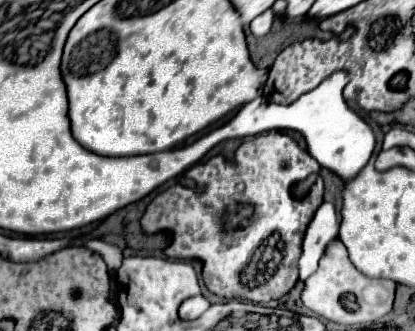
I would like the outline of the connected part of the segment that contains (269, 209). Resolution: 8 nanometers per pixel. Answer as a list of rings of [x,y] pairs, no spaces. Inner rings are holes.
[[[266,132],[266,134],[262,134],[262,136],[256,136],[254,140],[246,140],[246,142],[236,150],[232,162],[226,160],[224,156],[214,156],[214,158],[202,162],[202,164],[192,166],[192,168],[186,172],[186,178],[192,180],[192,186],[174,184],[174,186],[170,186],[168,190],[160,192],[160,194],[148,204],[148,208],[146,208],[140,224],[142,224],[142,230],[144,230],[146,234],[170,232],[172,240],[170,240],[168,248],[164,250],[164,254],[166,254],[168,258],[196,258],[196,260],[202,260],[202,278],[204,278],[204,284],[206,284],[206,288],[208,288],[210,292],[214,292],[216,296],[226,298],[226,300],[232,300],[232,298],[236,300],[236,298],[238,298],[238,300],[246,300],[246,302],[254,302],[254,304],[264,304],[264,302],[270,302],[270,300],[276,300],[276,298],[284,296],[284,294],[296,284],[296,280],[298,280],[298,258],[300,258],[300,252],[302,252],[302,238],[304,238],[306,226],[310,224],[314,212],[316,212],[318,206],[322,204],[322,190],[324,190],[322,178],[316,178],[312,184],[308,182],[308,178],[310,178],[312,174],[318,174],[318,170],[320,170],[318,162],[316,162],[308,152],[304,152],[304,150],[296,144],[296,140],[294,140],[292,136],[288,136],[288,134],[284,134],[284,132]],[[242,202],[250,202],[250,204],[256,208],[250,226],[248,226],[246,230],[236,230],[236,232],[222,228],[222,224],[220,224],[222,214],[224,214],[226,210],[232,210],[232,208],[240,206]]]

